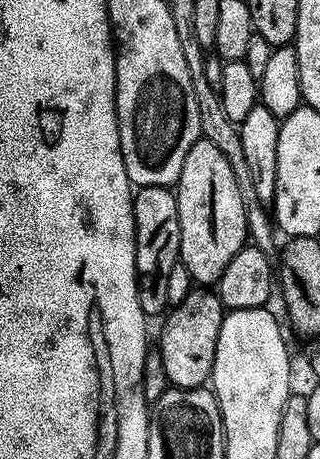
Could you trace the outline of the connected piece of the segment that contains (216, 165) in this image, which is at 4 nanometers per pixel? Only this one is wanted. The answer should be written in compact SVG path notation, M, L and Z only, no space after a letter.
M197 142L187 152L187 164L183 164L183 176L176 184L175 193L181 225L180 265L187 268L198 287L216 287L249 238L250 211L245 210L245 198L228 156L213 142Z

